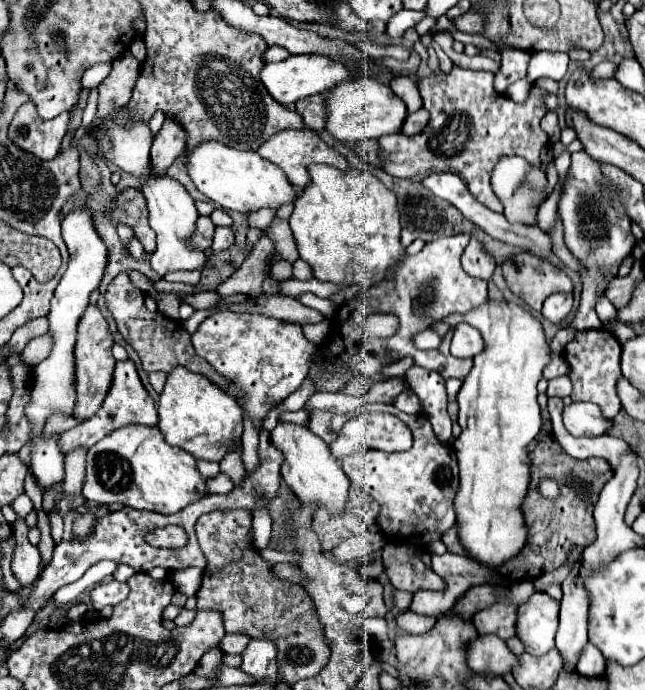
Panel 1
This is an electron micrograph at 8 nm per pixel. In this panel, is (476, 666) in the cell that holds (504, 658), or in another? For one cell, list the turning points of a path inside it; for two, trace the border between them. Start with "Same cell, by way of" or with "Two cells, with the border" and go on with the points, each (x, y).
Same cell, by way of (492, 665)

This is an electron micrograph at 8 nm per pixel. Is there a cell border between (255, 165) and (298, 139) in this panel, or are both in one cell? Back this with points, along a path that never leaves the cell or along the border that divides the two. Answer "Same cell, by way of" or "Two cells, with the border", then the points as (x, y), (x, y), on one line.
Two cells, with the border (257, 151), (261, 158), (277, 164), (287, 175), (289, 182), (299, 191)

